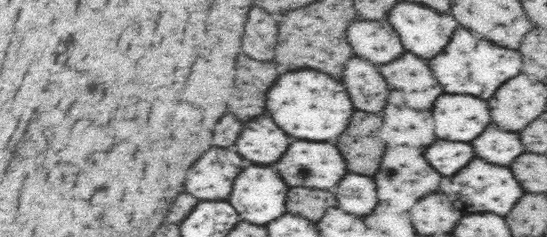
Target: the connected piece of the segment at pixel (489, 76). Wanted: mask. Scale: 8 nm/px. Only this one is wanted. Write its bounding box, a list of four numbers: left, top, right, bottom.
[429,28,523,98]

